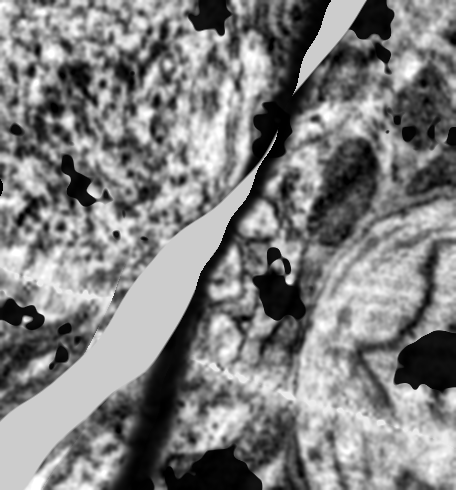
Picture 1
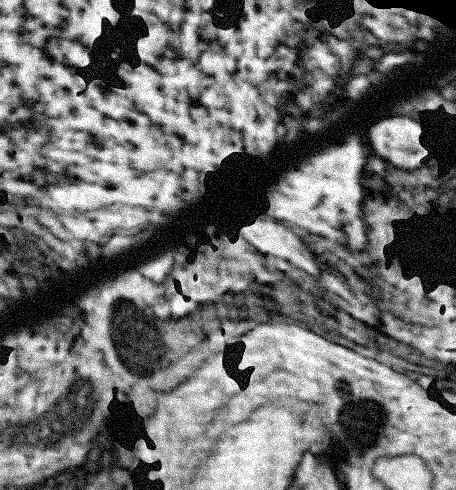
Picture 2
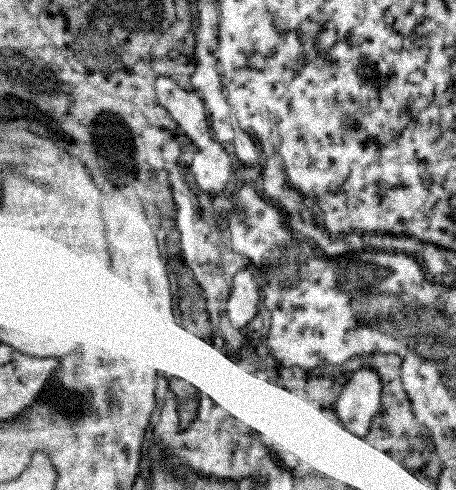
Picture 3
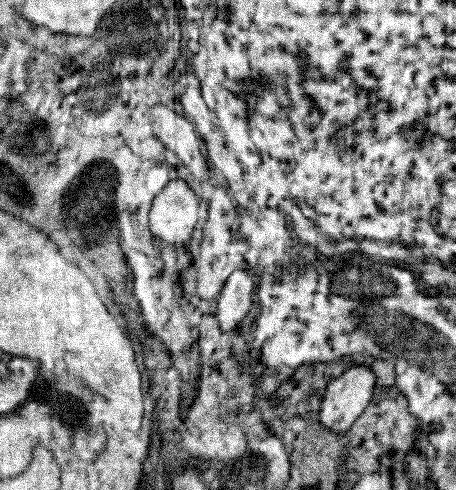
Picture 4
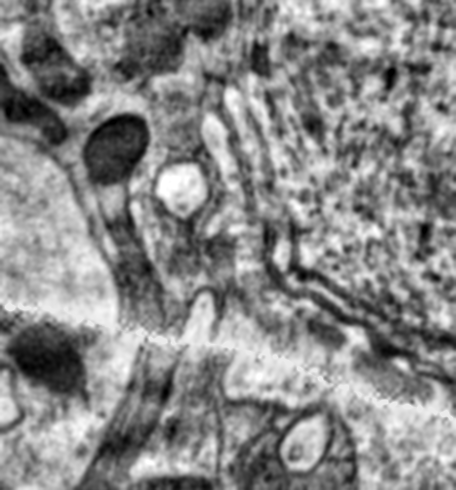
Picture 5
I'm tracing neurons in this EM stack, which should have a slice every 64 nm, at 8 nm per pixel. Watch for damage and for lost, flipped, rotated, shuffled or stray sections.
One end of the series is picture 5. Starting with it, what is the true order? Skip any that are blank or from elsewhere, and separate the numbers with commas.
5, 2, 4, 3, 1

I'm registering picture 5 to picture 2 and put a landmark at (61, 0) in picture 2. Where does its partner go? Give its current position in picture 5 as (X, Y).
(449, 88)

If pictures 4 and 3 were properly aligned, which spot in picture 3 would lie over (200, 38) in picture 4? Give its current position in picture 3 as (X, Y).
(219, 17)

